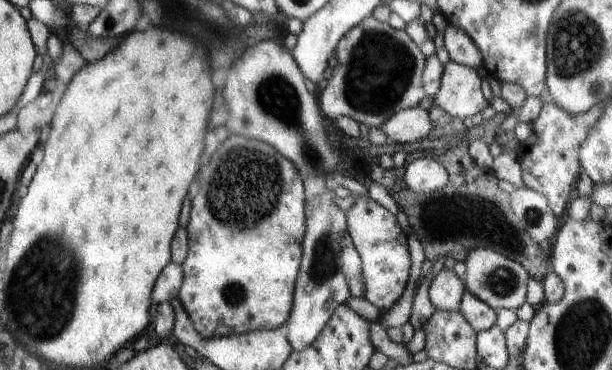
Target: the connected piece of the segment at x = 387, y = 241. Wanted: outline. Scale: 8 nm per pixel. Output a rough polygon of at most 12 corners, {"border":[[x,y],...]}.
{"border":[[356,197],[346,231],[363,297],[381,315],[400,300],[411,254],[396,217]]}

